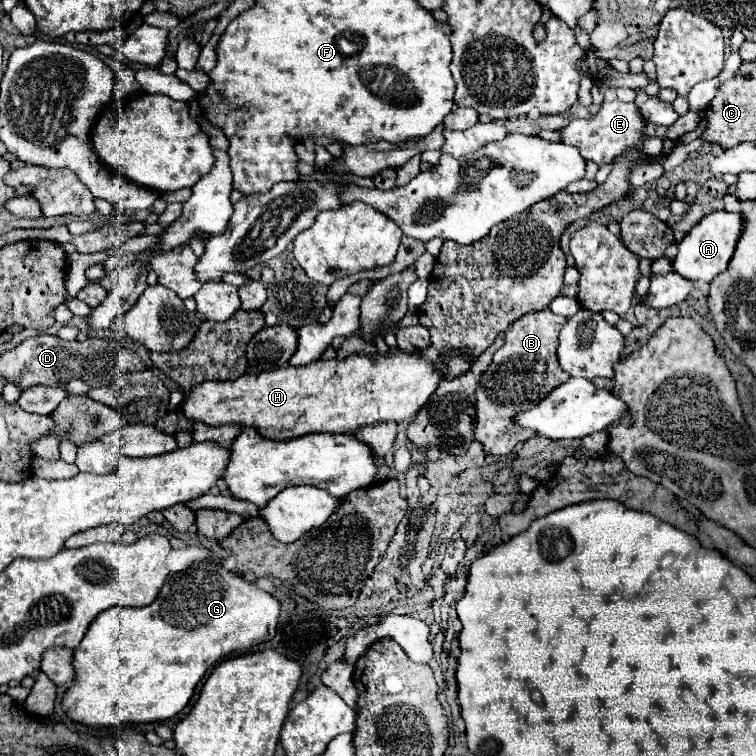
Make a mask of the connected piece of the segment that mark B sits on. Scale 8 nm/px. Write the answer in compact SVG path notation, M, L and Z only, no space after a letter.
M550 308L530 312L512 322L504 346L494 354L490 368L482 374L476 392L476 428L474 440L478 440L486 454L506 456L516 446L516 430L512 426L514 412L532 408L536 400L542 400L554 384L562 384L570 376L560 368L556 358L558 334L566 324L564 316L556 316Z

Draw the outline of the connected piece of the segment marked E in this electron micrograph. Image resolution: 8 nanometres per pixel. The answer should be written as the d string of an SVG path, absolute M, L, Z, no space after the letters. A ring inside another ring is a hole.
M612 100L612 102L604 102L596 116L592 116L592 118L576 118L568 126L564 126L560 130L560 142L576 146L584 160L592 160L598 166L612 162L628 146L638 146L644 152L650 152L650 156L658 156L662 152L662 148L664 148L662 140L646 136L642 132L642 128L644 128L644 118L638 112L636 104L632 104L632 102L626 104L626 102L620 102L620 100Z

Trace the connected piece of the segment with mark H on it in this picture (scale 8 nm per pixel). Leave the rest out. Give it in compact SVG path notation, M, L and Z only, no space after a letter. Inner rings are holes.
M392 348L390 354L380 354L376 360L366 354L352 354L340 362L316 360L306 366L288 364L258 376L244 374L232 382L202 382L188 392L180 408L192 422L204 422L208 426L252 426L268 440L292 440L318 432L348 434L360 426L386 420L412 420L434 388L438 388L440 380L440 372L420 352L404 354Z

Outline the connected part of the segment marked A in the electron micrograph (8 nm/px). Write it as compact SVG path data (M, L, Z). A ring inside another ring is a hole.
M726 210L706 214L678 244L678 254L672 260L674 272L678 272L682 278L690 282L710 282L730 262L734 244L738 242L738 234L742 234L740 214L730 214Z

